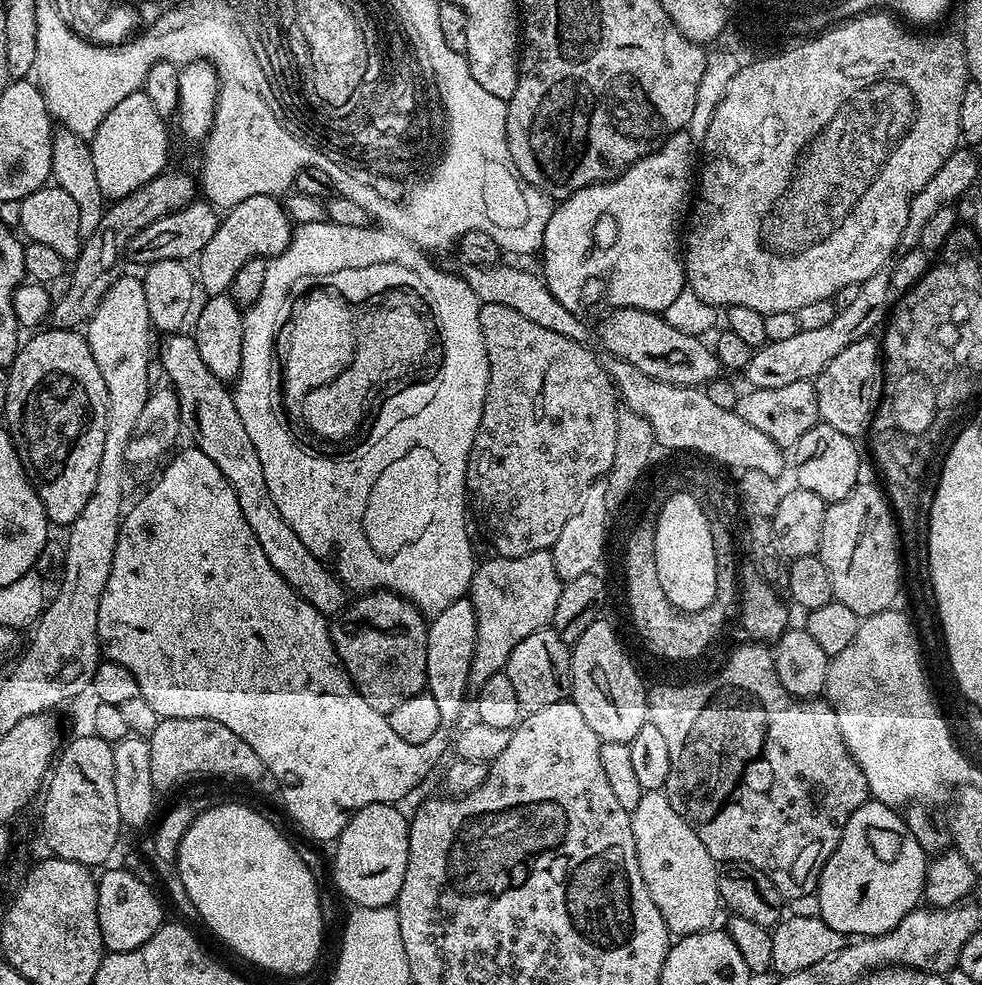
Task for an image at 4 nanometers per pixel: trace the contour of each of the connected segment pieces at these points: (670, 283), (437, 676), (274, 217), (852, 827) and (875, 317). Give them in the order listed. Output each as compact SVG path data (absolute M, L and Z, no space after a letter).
M687 130L676 132L655 152L631 164L615 180L586 186L553 207L544 235L542 279L566 310L579 313L580 300L588 304L600 304L605 300L609 309L637 308L664 314L667 307L685 292L680 215L683 212L685 215L694 192L692 147L694 141Z
M471 599L455 600L442 614L433 617L426 638L424 637L427 654L426 688L437 703L440 728L434 736L422 744L413 745L419 753L420 760L428 766L434 766L446 750L451 739L450 728L459 720L464 710L464 690L469 683L469 666L472 664L472 650L476 638L476 615L473 612Z
M254 194L254 198L246 198L246 202L238 202L238 206L227 209L214 231L214 236L198 255L198 284L203 295L225 295L232 287L234 274L238 274L238 270L242 270L242 266L250 262L250 258L271 258L284 252L292 241L293 231L294 225L288 219L283 203L276 196Z
M875 798L865 800L854 814L850 814L842 838L818 873L814 894L820 903L820 919L848 938L871 938L894 930L894 926L898 926L906 914L915 911L922 900L927 872L926 849L918 846L916 838L905 817L895 807Z
M881 270L863 280L859 286L858 298L854 298L850 306L839 309L828 325L821 326L819 330L802 330L802 334L794 334L794 338L786 338L783 342L768 340L755 349L746 369L747 383L754 388L777 388L790 386L790 382L815 381L821 370L834 362L846 346L871 337L872 331L876 327L879 329L889 315L894 300L892 278L887 271Z

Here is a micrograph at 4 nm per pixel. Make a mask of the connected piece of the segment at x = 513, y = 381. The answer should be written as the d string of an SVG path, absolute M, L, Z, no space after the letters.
M481 304L478 322L482 330L482 338L488 355L488 389L484 399L484 413L474 438L474 446L468 455L468 496L470 508L480 519L480 528L486 539L492 543L497 557L525 556L531 552L546 552L554 542L558 542L558 534L562 534L562 526L566 526L570 514L580 504L584 492L591 484L607 477L614 462L614 438L616 437L616 409L618 393L616 385L608 376L601 357L596 357L588 346L574 342L570 338L562 338L562 334L554 334L554 330L546 330L546 326L538 326L538 322L530 322L518 310L510 310L510 306L494 306Z

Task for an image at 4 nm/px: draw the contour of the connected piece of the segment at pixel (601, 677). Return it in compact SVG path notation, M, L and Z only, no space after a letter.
M597 618L593 624L586 626L582 638L571 645L572 653L572 691L570 699L576 703L578 710L582 710L582 718L590 722L590 730L598 734L598 738L605 744L631 744L632 739L642 730L642 726L648 719L648 693L646 683L640 677L638 669L632 665L620 636L604 621Z

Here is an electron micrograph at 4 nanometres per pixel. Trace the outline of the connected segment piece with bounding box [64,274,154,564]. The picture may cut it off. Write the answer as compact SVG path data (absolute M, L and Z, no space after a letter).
M117 275L116 280L106 290L102 302L98 302L98 310L86 322L86 339L90 346L90 354L94 354L94 362L102 374L102 382L106 384L108 395L108 417L106 418L106 446L102 446L102 466L98 466L98 482L94 482L94 494L86 502L78 518L69 527L68 544L64 554L64 564L88 564L88 560L113 560L120 525L124 516L124 468L129 467L126 458L127 443L131 441L135 426L141 415L143 406L150 393L148 386L148 351L152 348L154 329L152 319L146 306L143 279L132 276Z

